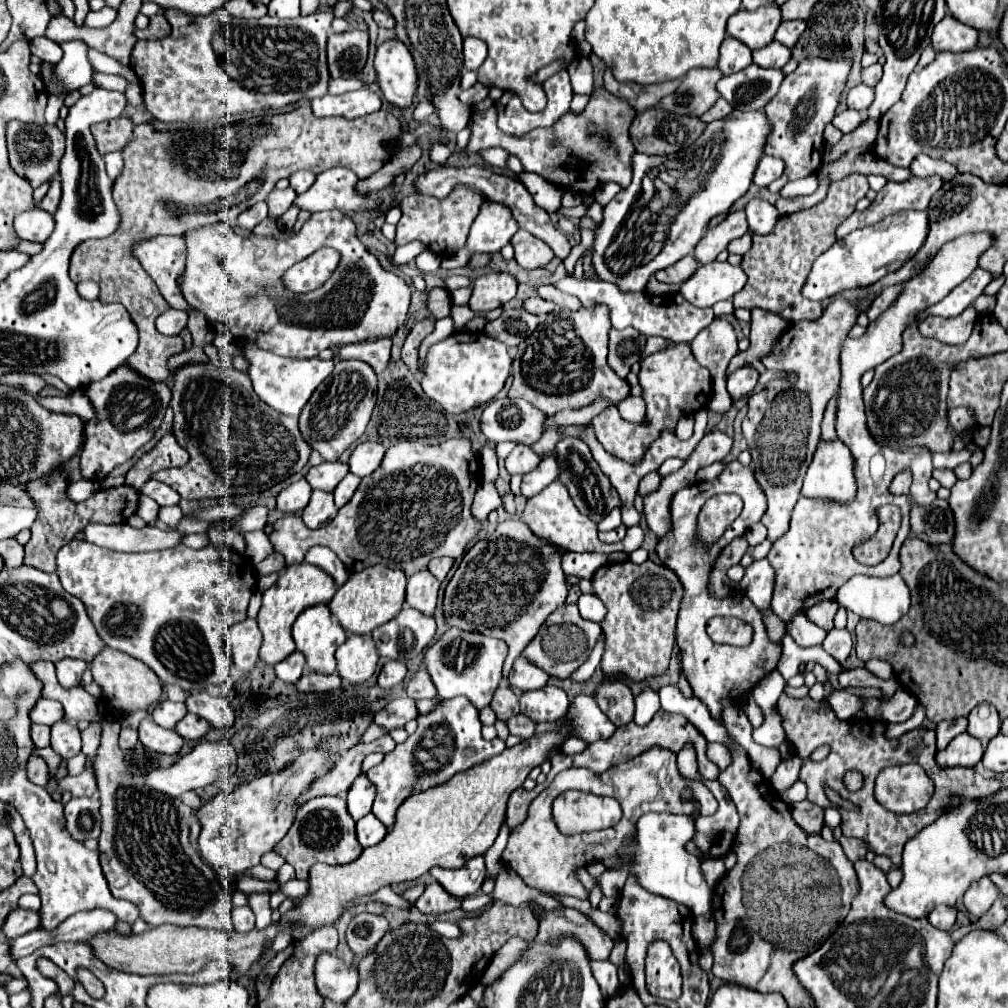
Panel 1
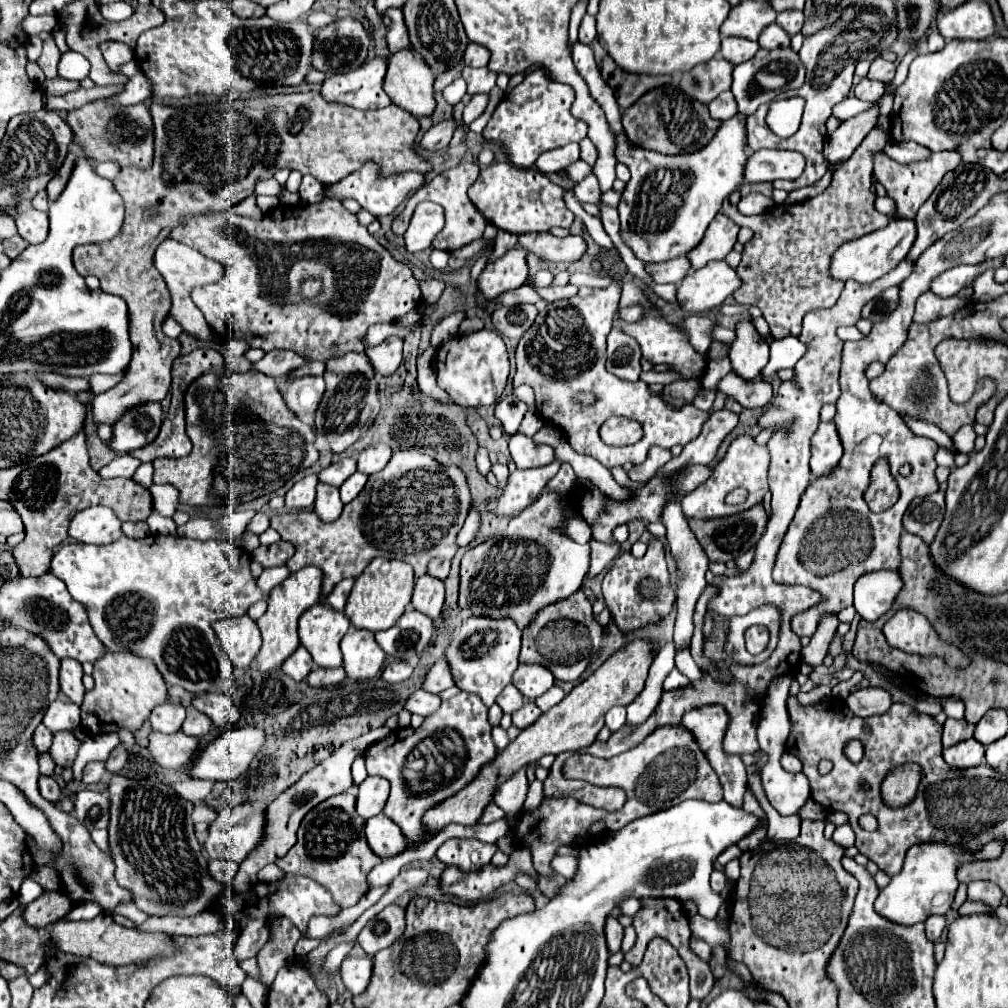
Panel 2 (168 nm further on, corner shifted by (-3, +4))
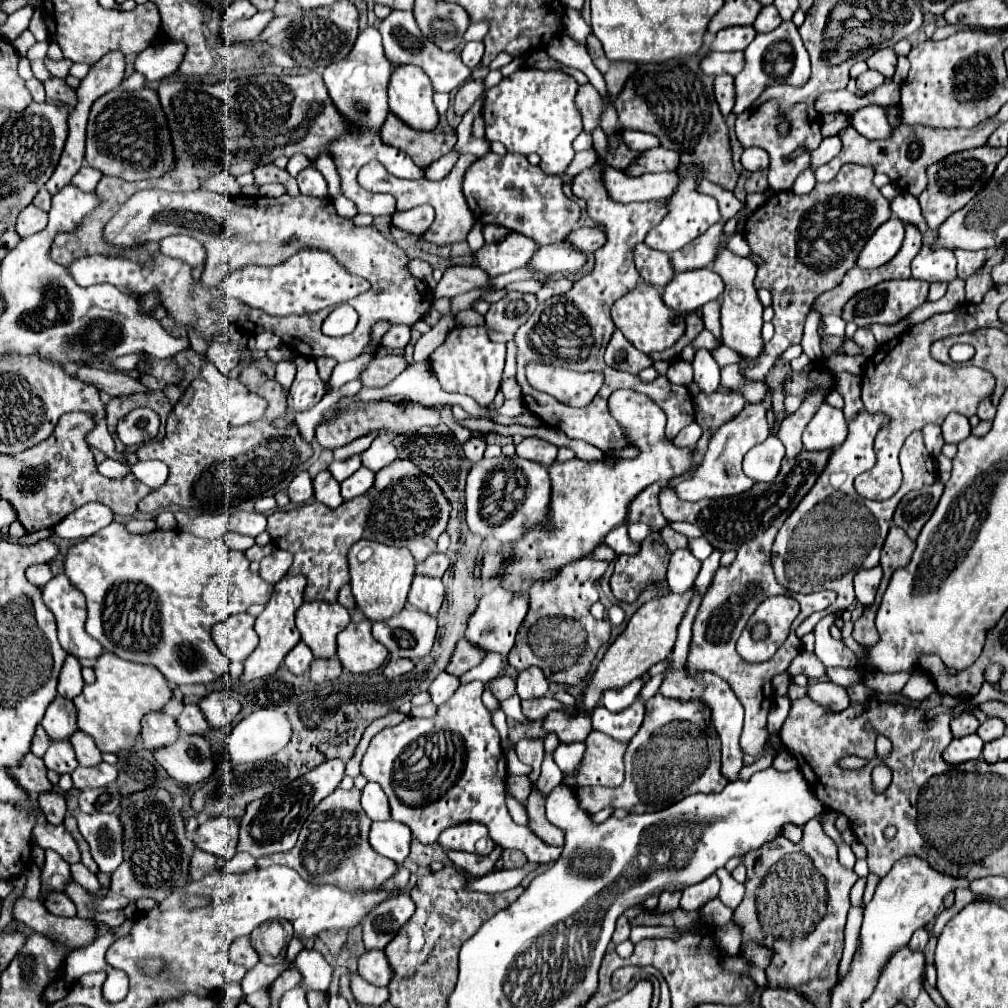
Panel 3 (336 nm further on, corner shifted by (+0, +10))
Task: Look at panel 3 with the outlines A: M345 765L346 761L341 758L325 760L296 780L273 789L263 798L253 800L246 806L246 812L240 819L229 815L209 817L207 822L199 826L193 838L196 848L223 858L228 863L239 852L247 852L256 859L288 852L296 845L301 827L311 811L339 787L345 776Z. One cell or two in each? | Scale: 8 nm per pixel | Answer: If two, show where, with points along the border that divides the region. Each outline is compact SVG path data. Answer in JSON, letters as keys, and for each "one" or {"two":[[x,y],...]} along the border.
{"A":{"two":[[240,819],[237,836],[236,852]]}}

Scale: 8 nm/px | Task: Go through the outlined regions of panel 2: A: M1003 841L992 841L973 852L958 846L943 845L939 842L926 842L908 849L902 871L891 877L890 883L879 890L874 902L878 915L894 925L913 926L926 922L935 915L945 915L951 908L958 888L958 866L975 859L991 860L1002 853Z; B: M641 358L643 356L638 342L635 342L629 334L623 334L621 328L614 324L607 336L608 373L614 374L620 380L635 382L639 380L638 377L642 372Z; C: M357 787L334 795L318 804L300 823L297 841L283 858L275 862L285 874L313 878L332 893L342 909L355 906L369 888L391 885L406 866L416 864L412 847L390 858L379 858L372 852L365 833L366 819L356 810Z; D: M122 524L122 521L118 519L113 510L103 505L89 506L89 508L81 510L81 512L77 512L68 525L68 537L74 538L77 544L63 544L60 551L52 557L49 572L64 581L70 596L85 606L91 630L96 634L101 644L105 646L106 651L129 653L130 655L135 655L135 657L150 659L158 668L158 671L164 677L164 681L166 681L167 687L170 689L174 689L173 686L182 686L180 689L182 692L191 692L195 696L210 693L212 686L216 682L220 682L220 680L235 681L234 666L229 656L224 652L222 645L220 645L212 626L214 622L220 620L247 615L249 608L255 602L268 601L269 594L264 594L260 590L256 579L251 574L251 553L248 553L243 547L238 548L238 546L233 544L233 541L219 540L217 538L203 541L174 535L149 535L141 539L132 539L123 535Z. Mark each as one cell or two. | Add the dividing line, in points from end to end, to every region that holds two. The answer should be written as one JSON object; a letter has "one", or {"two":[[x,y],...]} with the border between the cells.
{"A":"one","B":"one","C":{"two":[[382,858],[381,862],[368,874],[368,885],[370,887]]},"D":{"two":[[122,535],[109,543],[77,543]]}}

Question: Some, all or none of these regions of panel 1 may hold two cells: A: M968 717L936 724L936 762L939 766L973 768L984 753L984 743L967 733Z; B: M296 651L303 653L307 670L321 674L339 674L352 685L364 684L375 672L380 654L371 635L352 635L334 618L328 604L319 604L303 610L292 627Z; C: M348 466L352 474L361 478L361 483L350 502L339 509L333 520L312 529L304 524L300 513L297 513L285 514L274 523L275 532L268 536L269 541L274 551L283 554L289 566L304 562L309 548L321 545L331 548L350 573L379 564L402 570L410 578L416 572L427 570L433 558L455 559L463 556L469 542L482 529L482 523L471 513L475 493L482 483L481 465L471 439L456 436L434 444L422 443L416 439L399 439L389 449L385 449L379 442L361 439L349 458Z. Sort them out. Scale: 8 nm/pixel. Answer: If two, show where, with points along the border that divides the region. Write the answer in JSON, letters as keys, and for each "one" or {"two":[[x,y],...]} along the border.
{"A":{"two":[[966,731],[959,733],[944,748],[938,751]]},"B":{"two":[[348,634],[335,650],[336,672]]},"C":{"two":[[386,449],[377,468],[361,479]]}}

